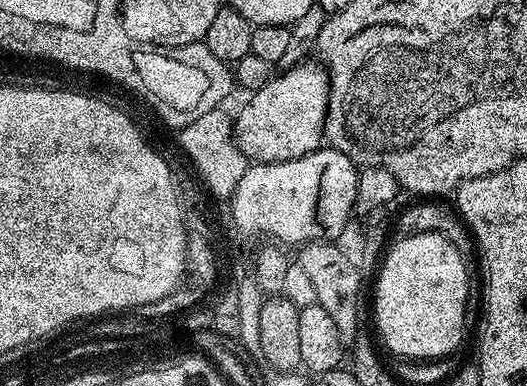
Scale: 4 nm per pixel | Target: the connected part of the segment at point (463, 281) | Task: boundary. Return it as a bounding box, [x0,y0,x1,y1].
[373,233,471,361]

